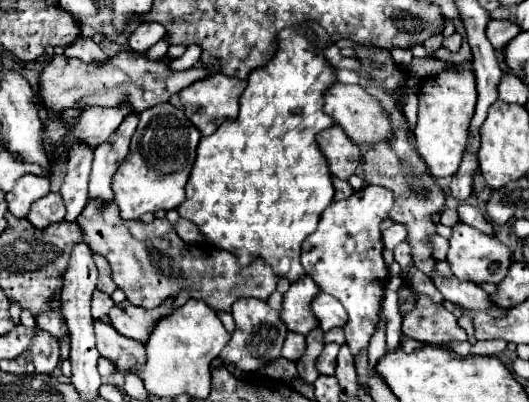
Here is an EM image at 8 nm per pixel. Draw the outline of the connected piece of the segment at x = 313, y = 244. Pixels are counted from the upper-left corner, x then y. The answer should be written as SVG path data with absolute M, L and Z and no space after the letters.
M362 187L352 197L340 203L330 203L320 217L318 229L302 243L302 267L306 269L306 275L310 275L324 293L336 297L348 313L344 333L346 345L354 355L368 347L368 341L380 321L378 307L384 297L384 281L388 277L388 269L382 259L384 245L380 223L388 217L394 203L390 189Z

